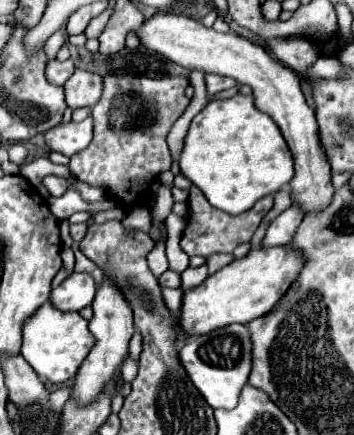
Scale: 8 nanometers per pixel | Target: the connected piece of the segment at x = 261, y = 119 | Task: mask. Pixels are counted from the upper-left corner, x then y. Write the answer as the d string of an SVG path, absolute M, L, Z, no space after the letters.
M241 93L225 101L211 101L201 113L193 117L189 133L185 137L185 147L181 151L179 167L185 177L189 177L191 183L203 191L215 209L221 209L229 215L241 215L249 211L261 197L277 193L293 179L293 157L279 127L269 115L257 111L253 97Z

